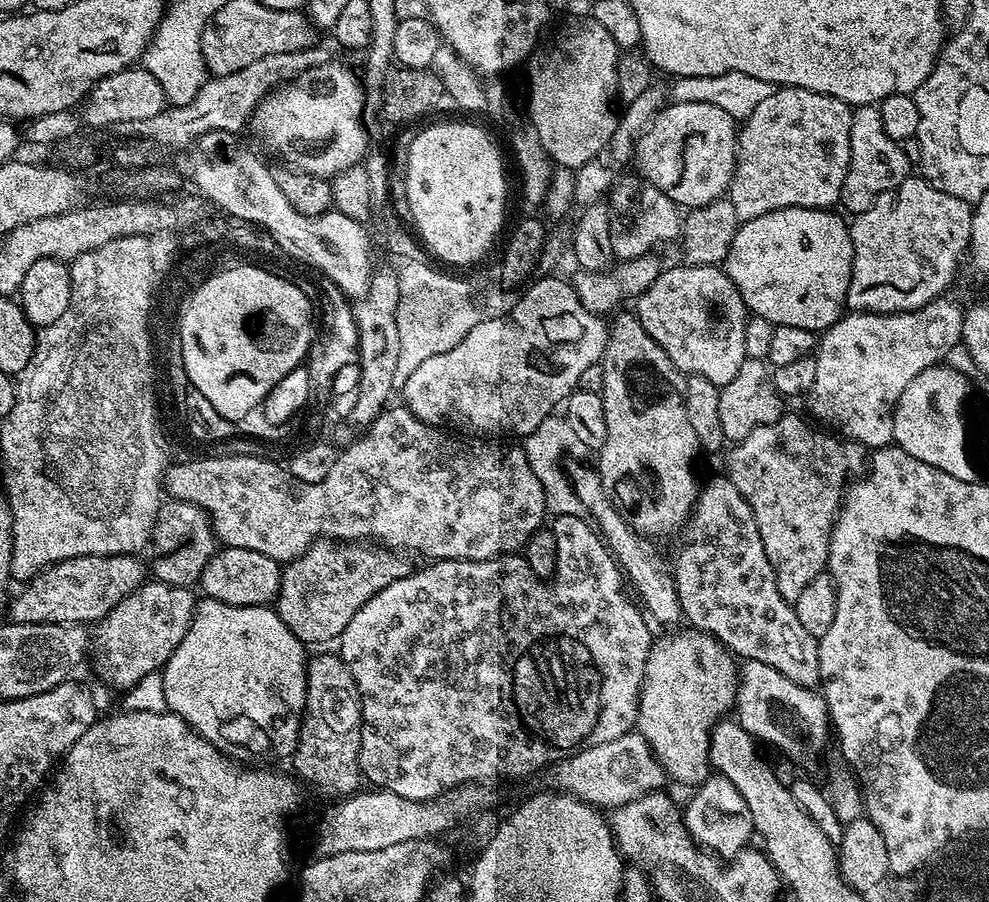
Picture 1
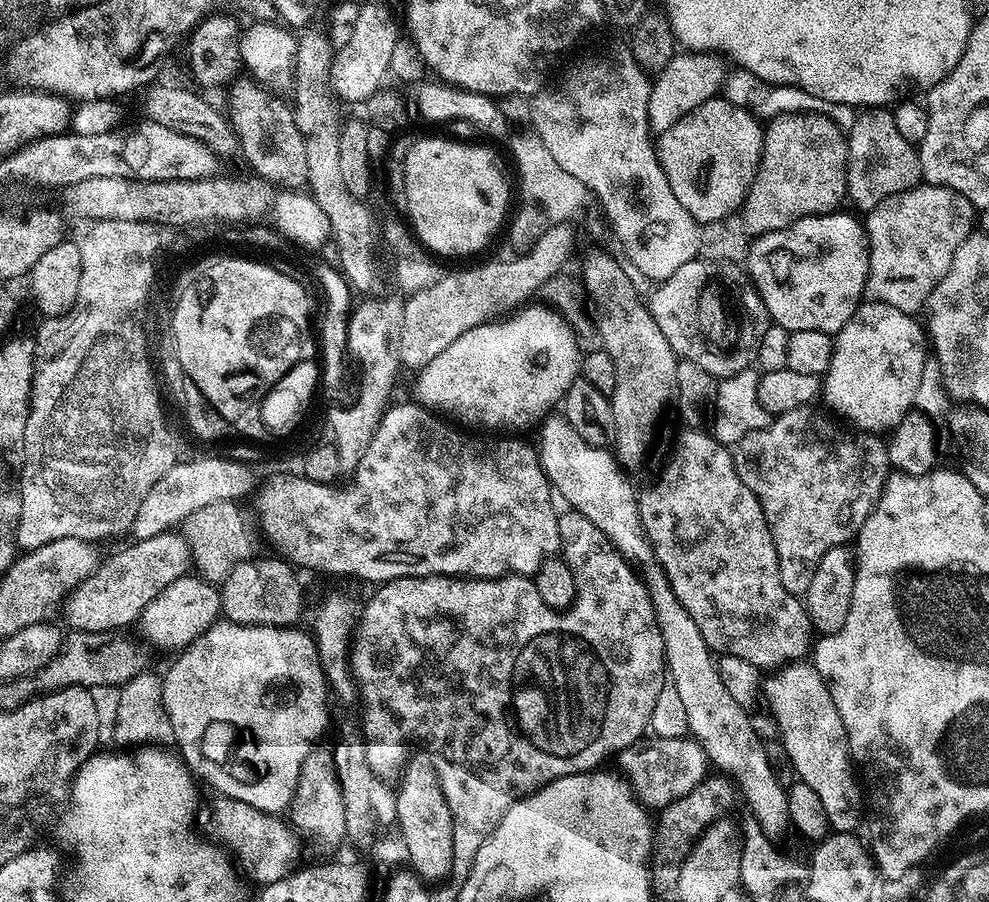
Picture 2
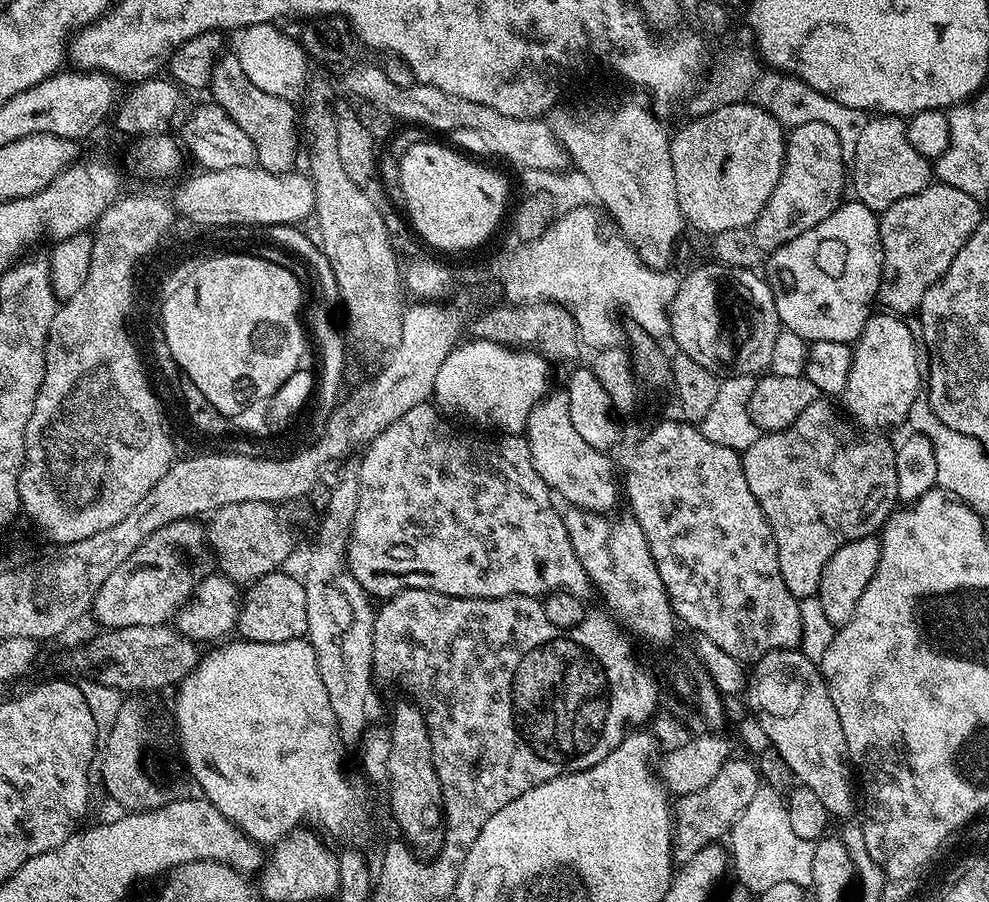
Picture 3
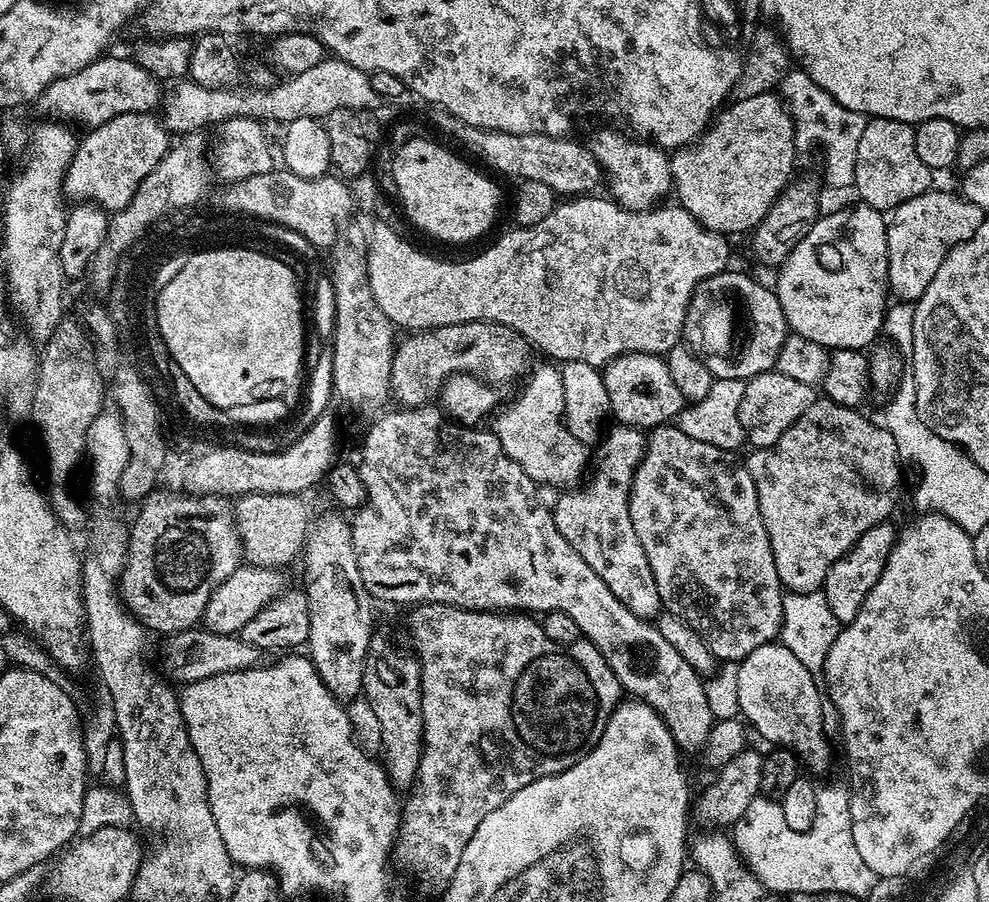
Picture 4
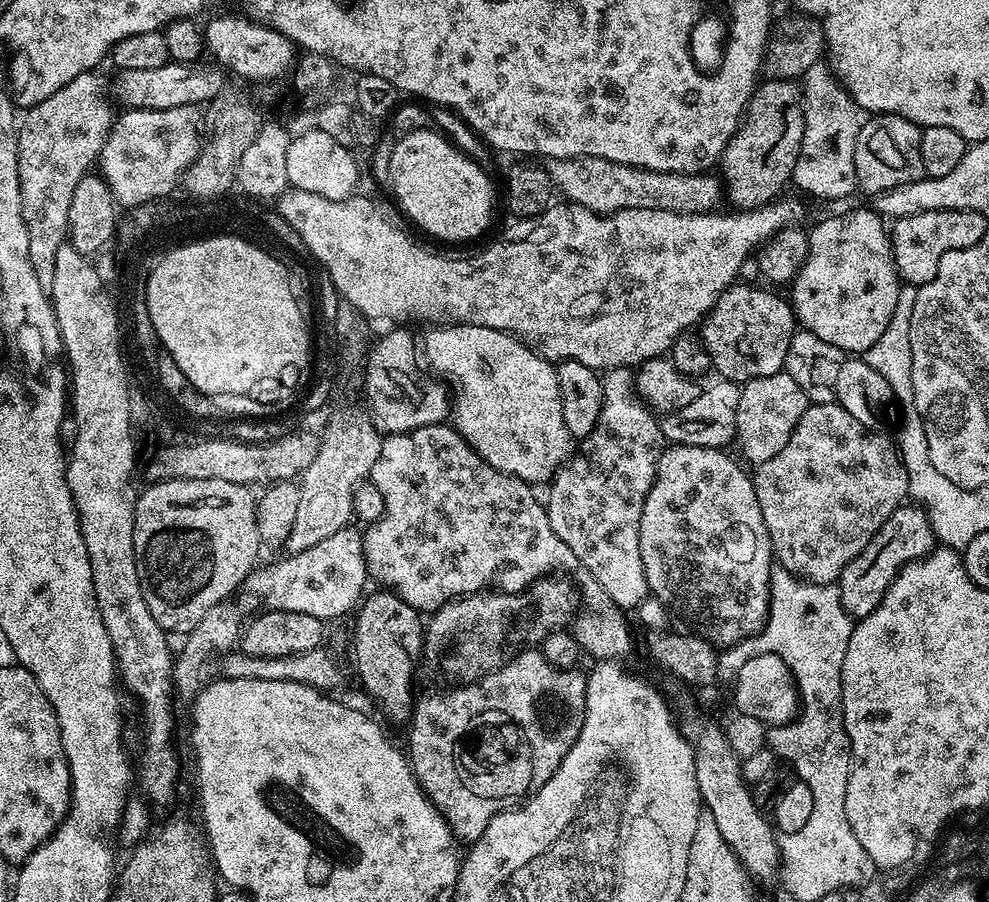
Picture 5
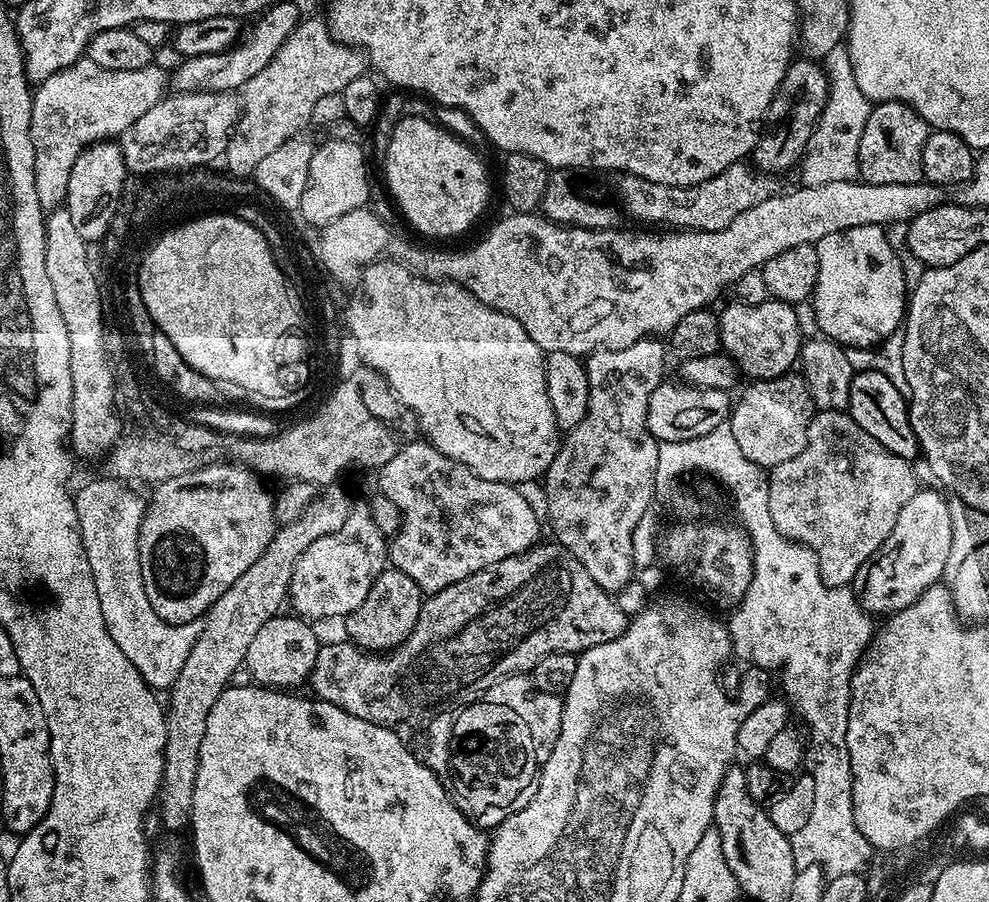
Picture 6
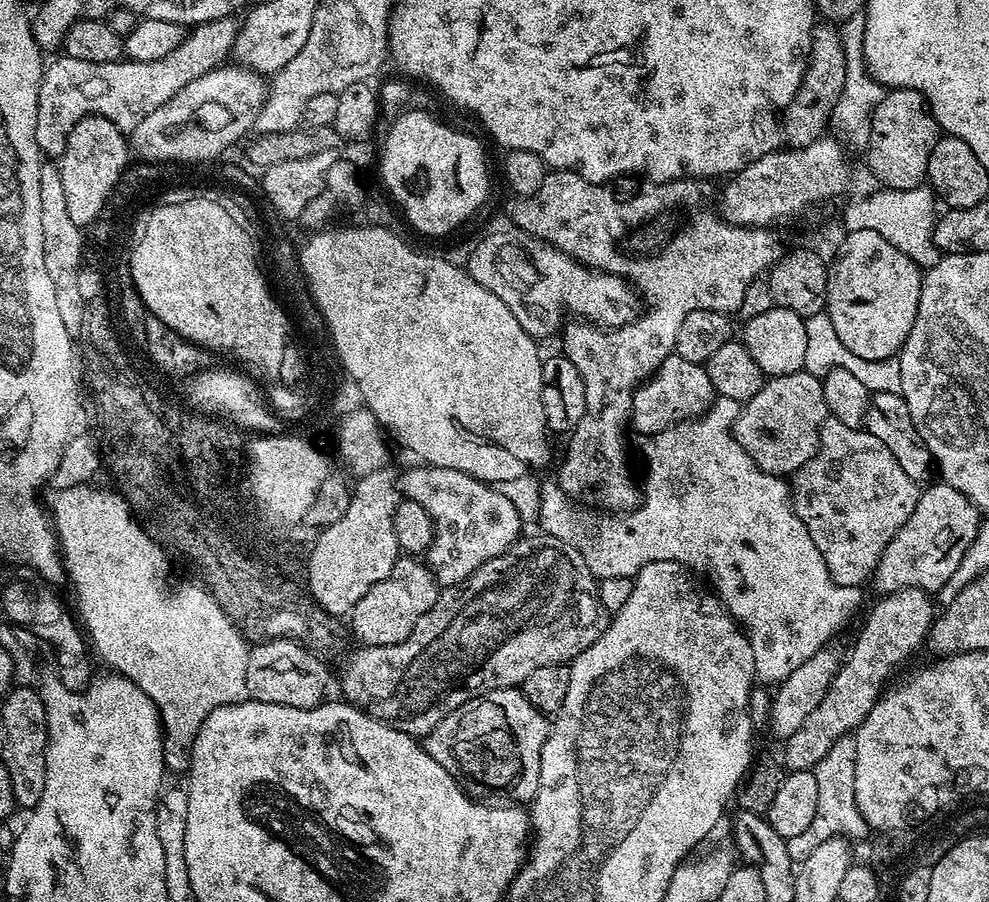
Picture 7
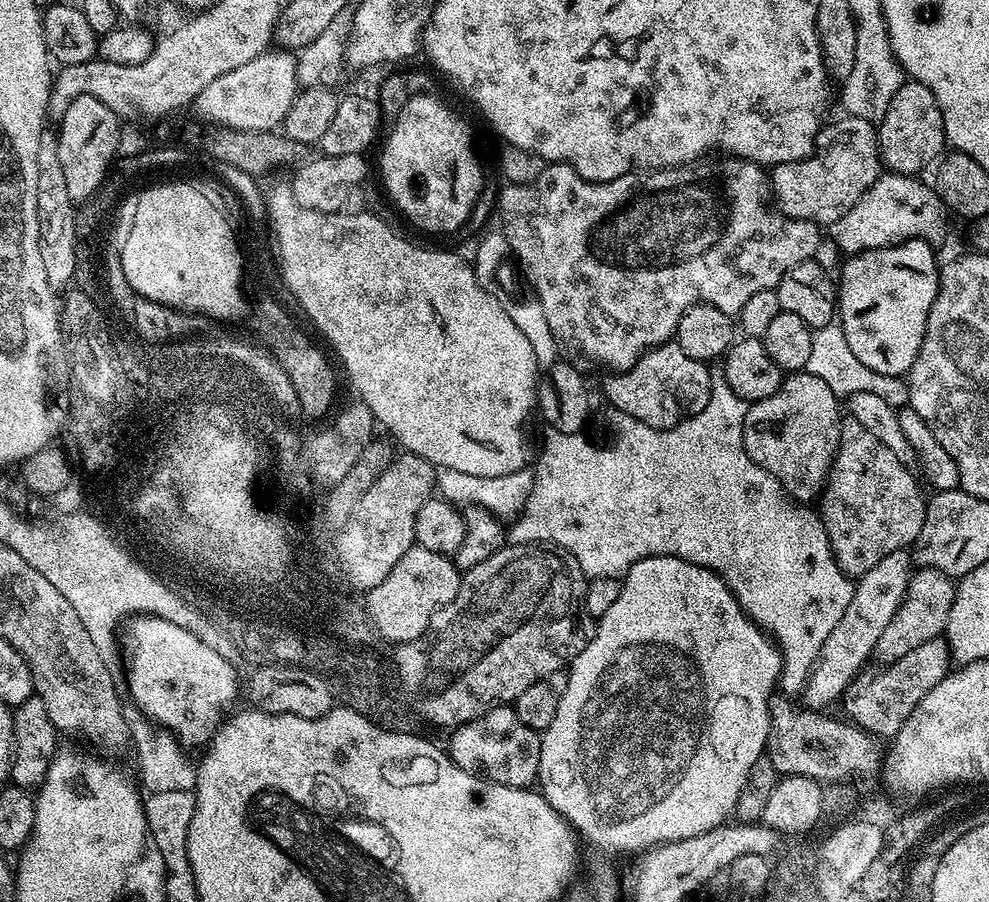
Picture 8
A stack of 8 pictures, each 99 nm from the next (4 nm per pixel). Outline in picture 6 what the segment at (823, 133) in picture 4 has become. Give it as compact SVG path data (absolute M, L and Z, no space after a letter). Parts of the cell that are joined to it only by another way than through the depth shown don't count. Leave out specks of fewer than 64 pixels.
M847 43L834 46L824 56L822 67L828 79L828 97L798 165L799 183L803 186L826 186L826 182L850 182L859 177L858 142L862 142L862 130L866 130L866 118L873 109L858 86L858 78L854 78Z

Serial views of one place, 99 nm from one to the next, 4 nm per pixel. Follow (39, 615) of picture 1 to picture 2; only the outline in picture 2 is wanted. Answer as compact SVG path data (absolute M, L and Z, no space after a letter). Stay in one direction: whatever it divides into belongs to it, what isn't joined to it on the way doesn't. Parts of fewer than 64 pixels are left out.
M179 531L163 532L154 538L136 540L129 548L114 553L105 564L103 561L94 575L88 576L77 588L68 593L66 603L63 605L64 616L69 624L67 627L78 632L110 632L124 630L127 624L135 625L144 607L154 598L158 598L158 594L166 590L170 582L182 578L189 568L190 549Z

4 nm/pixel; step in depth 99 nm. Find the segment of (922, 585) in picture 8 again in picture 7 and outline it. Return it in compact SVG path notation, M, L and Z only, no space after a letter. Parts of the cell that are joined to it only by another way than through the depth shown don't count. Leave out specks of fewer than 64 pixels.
M903 588L897 592L881 595L879 599L880 601L869 610L868 618L865 620L860 633L856 636L856 645L853 646L852 653L846 656L846 659L840 665L839 672L832 679L832 685L828 688L822 706L818 706L818 710L814 710L814 714L810 714L810 718L806 718L806 722L802 722L802 726L798 726L798 730L794 730L794 734L783 741L784 756L782 755L782 763L788 772L813 771L816 764L821 762L822 758L825 758L826 752L830 750L836 739L855 733L861 722L866 718L866 714L870 714L870 710L885 691L886 685L884 683L891 678L892 671L899 664L906 663L911 658L912 651L919 644L921 647L927 641L934 619L934 611L932 612L933 597L929 593L917 588Z

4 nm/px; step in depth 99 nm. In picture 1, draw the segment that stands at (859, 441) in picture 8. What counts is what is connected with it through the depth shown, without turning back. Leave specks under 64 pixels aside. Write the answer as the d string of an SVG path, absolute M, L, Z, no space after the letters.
M791 414L780 416L778 422L770 422L770 426L758 426L758 430L750 430L746 438L731 445L732 453L731 448L727 453L726 475L734 482L734 486L738 486L746 502L750 502L750 510L754 510L754 518L758 522L758 534L762 534L766 558L770 558L770 566L774 570L778 594L782 594L782 598L786 598L791 605L795 605L805 586L819 572L825 571L832 527L840 515L846 489L850 482L865 475L870 464L869 453L863 444L835 431L825 430L811 419L808 420Z

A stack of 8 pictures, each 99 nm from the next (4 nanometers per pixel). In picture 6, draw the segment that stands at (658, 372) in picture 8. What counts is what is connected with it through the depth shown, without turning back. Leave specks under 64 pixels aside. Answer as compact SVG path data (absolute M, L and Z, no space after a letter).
M685 382L677 383L662 383L654 394L650 394L646 426L658 442L686 442L690 438L702 438L702 434L710 434L710 430L729 419L733 406L729 393L713 388L695 388Z

